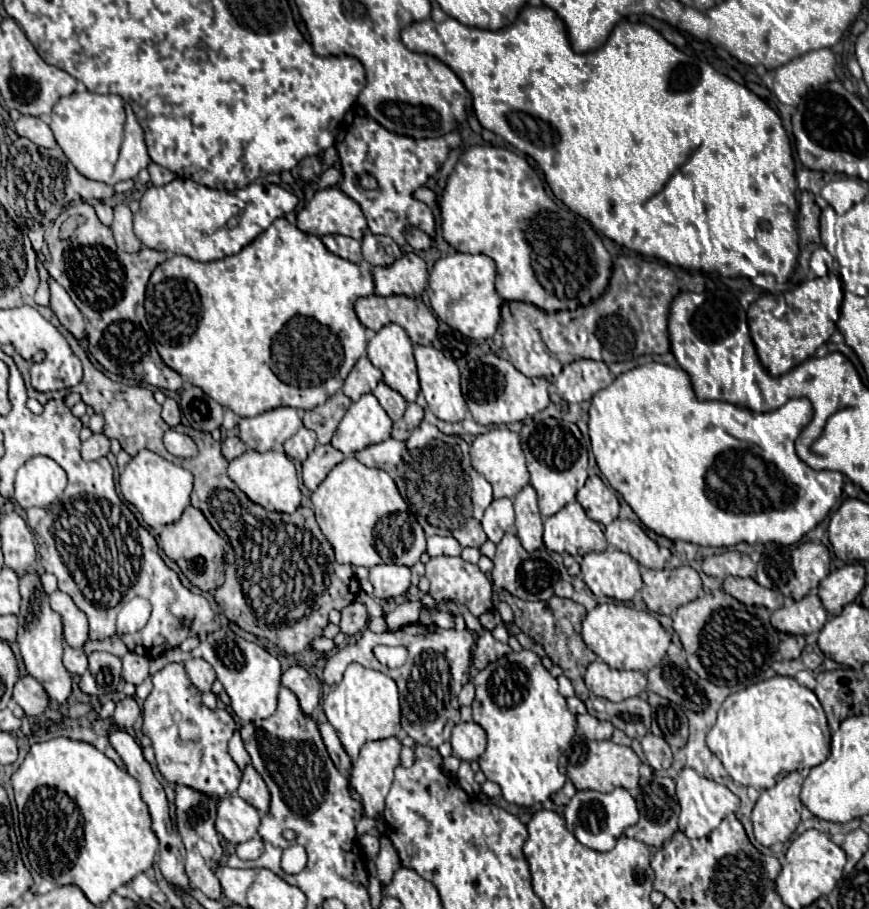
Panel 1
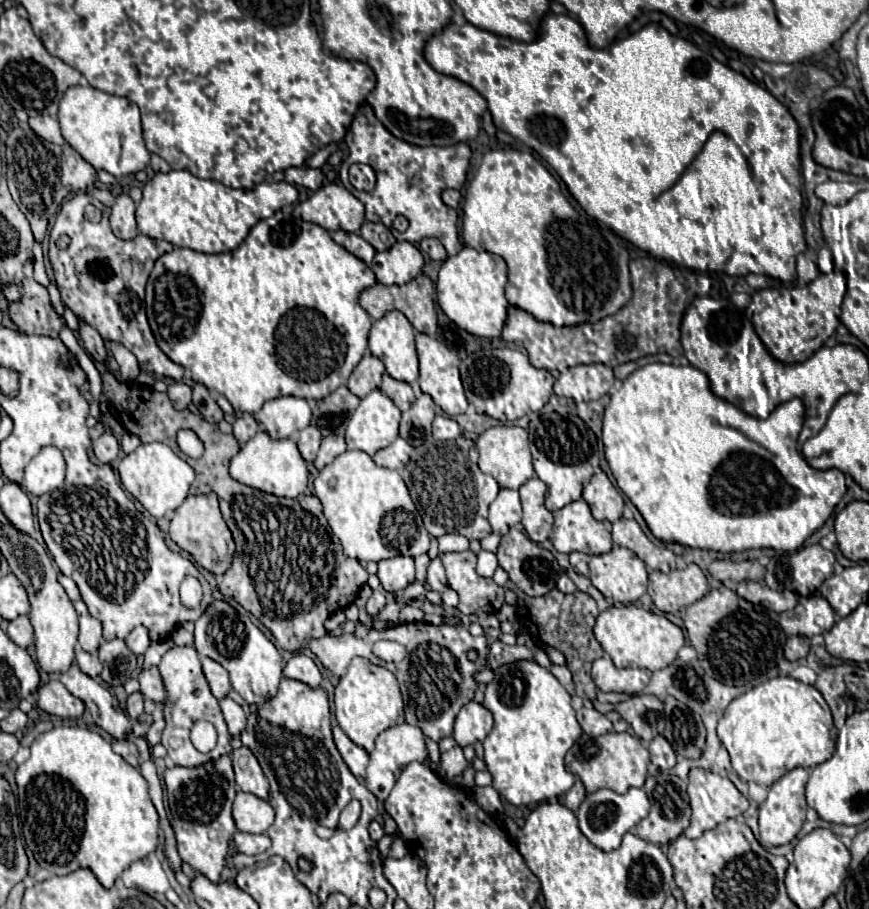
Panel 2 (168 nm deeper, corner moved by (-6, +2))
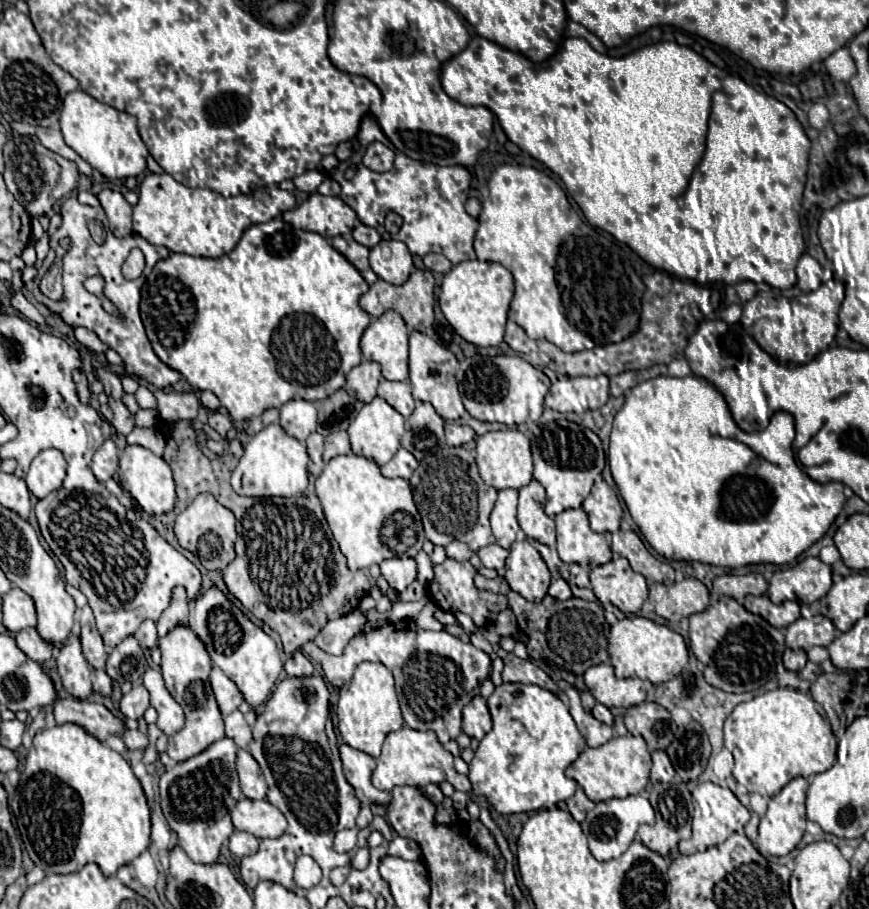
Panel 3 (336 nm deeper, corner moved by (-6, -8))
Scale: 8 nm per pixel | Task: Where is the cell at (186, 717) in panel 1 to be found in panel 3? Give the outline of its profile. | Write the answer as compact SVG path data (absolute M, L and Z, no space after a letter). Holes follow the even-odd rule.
M175 627L167 637L159 641L161 649L161 673L165 679L165 685L173 699L185 709L185 713L191 713L191 741L207 741L207 745L167 745L167 755L181 763L187 761L201 751L205 751L211 743L225 737L223 731L223 717L215 703L215 695L209 685L209 671L211 671L211 659L207 651L203 651L203 643L199 643L199 637L189 627ZM191 679L191 685L189 685Z

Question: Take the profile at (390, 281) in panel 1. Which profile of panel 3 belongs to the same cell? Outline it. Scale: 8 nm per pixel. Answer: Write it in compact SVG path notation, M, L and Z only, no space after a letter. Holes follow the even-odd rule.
M381 241L379 247L371 249L369 265L379 279L391 285L403 285L413 271L413 257L405 243Z

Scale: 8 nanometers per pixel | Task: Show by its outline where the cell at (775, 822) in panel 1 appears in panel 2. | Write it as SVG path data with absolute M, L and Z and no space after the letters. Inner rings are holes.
M793 769L769 787L769 797L759 807L761 841L771 843L771 845L787 845L789 841L793 841L797 837L797 833L801 831L801 825L805 821L805 811L807 811L807 803L805 803L807 779L809 779L809 773L805 769Z

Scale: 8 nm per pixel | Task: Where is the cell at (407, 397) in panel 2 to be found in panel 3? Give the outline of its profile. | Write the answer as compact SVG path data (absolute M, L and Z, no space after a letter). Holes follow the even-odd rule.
M381 379L377 395L383 397L403 417L409 417L413 413L413 409L415 409L415 403L413 403L413 397L411 397L411 385L407 381L395 383L395 381Z

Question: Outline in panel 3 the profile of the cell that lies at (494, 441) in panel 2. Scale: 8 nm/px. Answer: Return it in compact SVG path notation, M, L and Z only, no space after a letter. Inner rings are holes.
M517 429L489 431L477 439L477 467L481 479L495 489L521 489L533 479L533 459L529 439Z

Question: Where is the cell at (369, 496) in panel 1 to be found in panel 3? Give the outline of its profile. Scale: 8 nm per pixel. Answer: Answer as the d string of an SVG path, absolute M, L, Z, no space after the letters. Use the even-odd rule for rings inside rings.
M341 455L331 459L323 473L315 479L317 497L327 517L329 529L347 557L351 571L367 569L383 559L397 557L397 543L401 539L401 555L415 557L425 541L419 511L415 509L411 487L405 479L387 479L379 467L365 457Z

